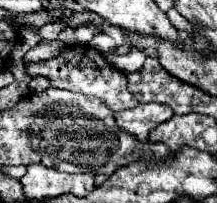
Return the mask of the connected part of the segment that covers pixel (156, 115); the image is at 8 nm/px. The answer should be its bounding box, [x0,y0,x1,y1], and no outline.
[115,103,173,141]

